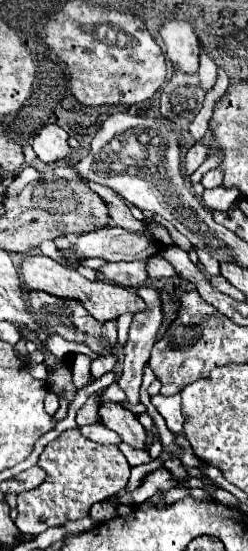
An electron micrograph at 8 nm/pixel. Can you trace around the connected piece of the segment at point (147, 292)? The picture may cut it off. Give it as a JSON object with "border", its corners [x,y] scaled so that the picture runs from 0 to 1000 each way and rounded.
{"border":[[[560,521],[560,539],[585,546],[593,561],[577,568],[544,568],[536,586],[520,593],[520,619],[504,626],[504,655],[496,655],[496,681],[472,691],[480,702],[504,710],[512,728],[552,735],[560,731],[560,702],[577,684],[577,666],[601,655],[601,637],[633,619],[633,597],[649,590],[649,546],[641,532],[617,521]]]}

